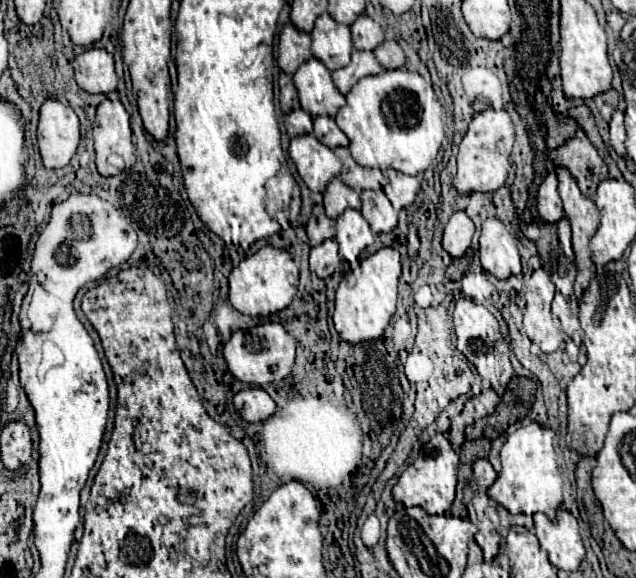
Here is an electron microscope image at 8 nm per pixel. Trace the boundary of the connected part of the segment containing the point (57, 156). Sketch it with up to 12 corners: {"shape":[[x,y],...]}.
{"shape":[[57,99],[41,105],[37,147],[47,169],[79,147],[79,117]]}

